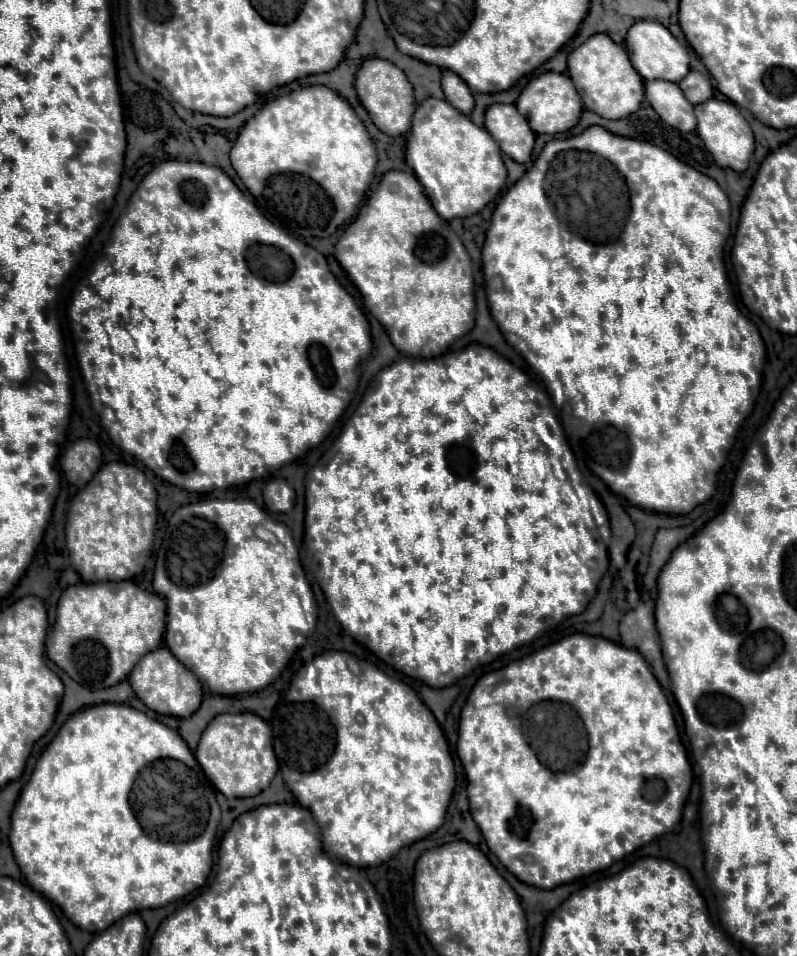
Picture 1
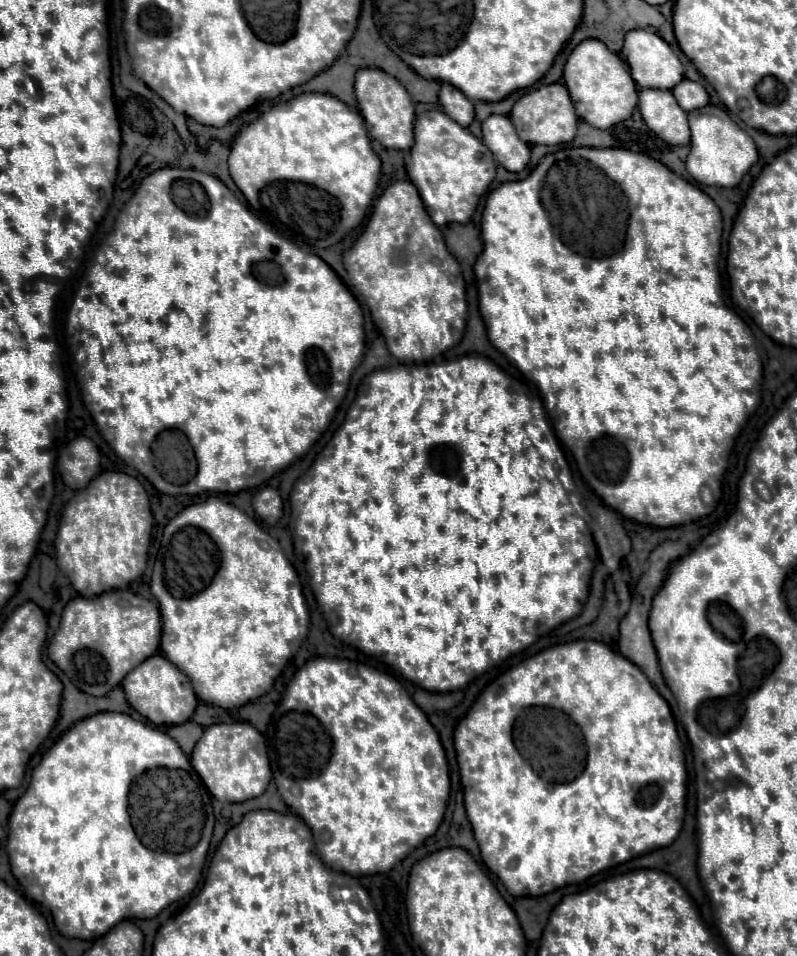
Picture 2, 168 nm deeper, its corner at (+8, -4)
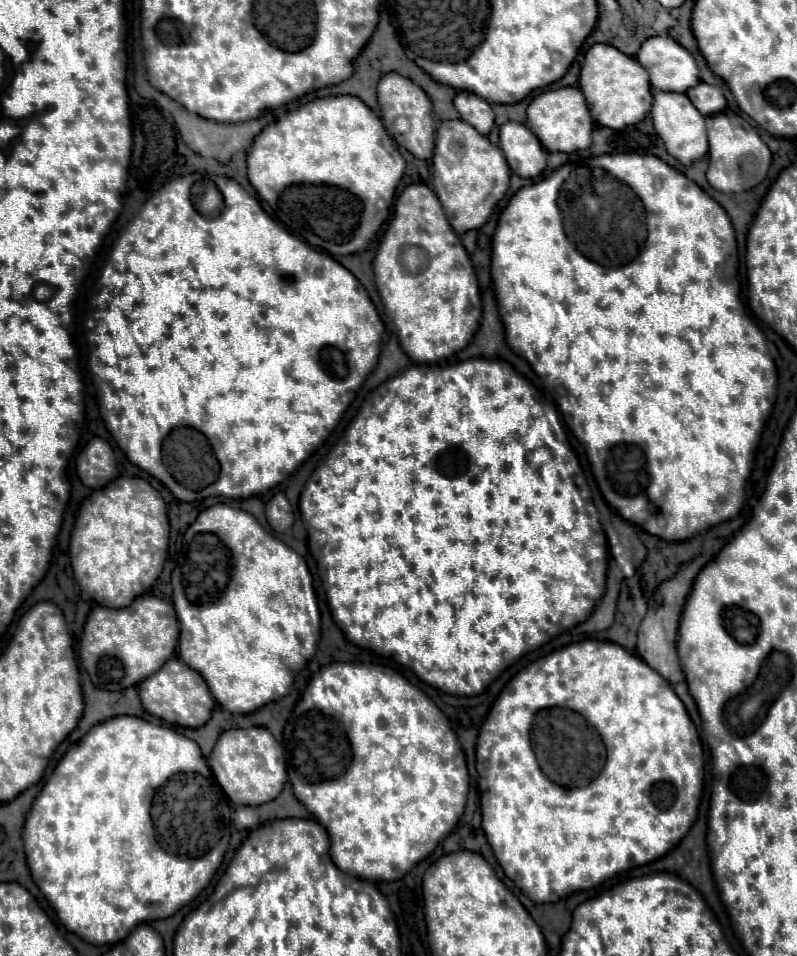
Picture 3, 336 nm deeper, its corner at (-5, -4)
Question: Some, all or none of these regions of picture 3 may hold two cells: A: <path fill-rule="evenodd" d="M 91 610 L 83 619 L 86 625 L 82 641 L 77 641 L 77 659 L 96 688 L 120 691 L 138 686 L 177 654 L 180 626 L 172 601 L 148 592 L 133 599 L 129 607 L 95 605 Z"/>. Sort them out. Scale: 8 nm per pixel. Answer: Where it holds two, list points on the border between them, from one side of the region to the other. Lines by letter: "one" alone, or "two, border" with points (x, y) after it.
A: one

